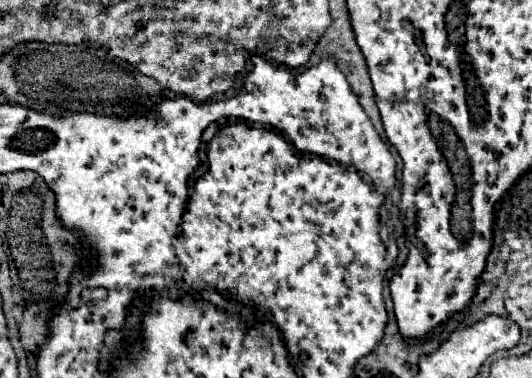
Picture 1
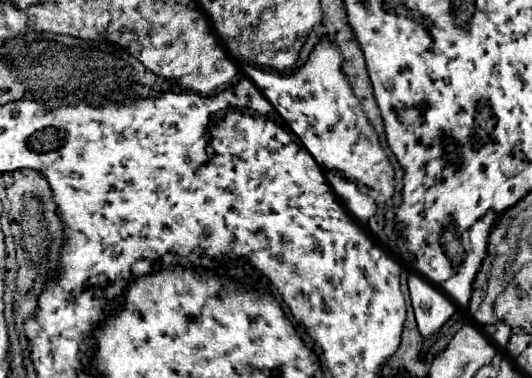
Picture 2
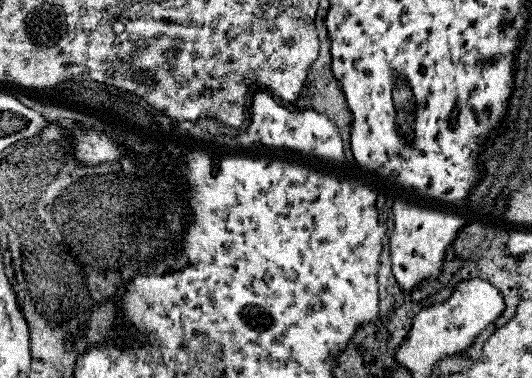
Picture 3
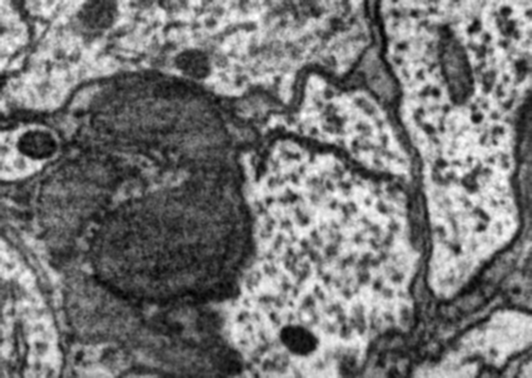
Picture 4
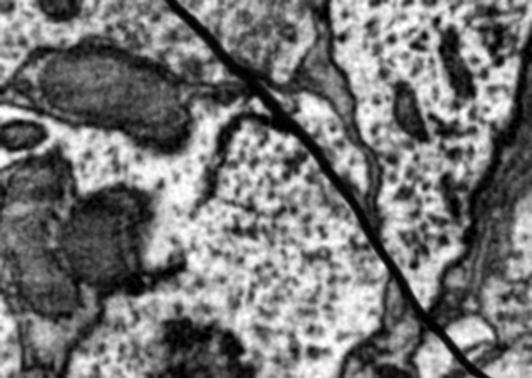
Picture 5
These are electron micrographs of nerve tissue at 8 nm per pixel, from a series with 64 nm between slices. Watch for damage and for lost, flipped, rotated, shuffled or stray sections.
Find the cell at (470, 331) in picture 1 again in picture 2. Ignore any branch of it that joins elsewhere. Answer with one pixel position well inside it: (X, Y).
(472, 348)

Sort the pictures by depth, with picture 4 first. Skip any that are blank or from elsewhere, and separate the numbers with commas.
4, 3, 5, 1, 2

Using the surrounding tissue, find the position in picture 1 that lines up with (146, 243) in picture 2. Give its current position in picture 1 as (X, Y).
(144, 256)

